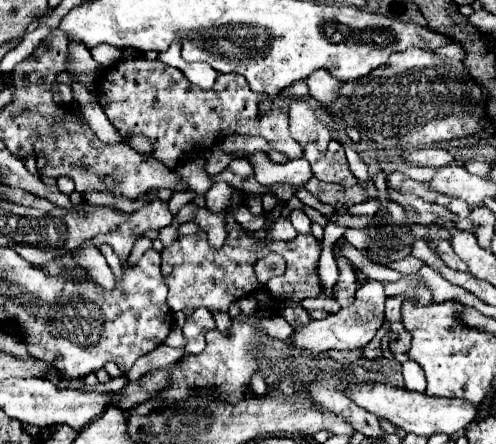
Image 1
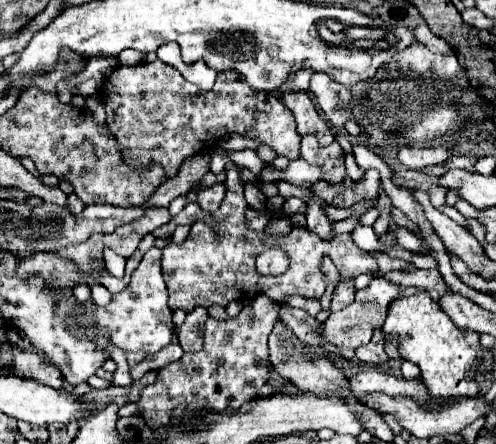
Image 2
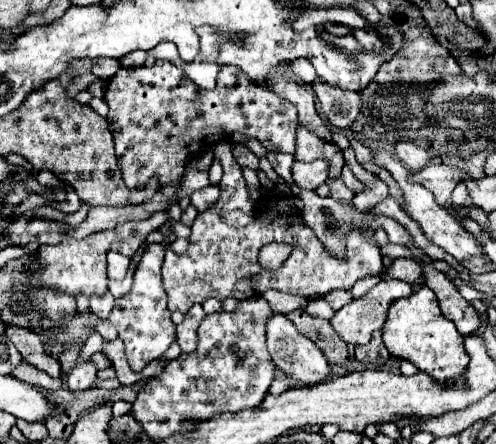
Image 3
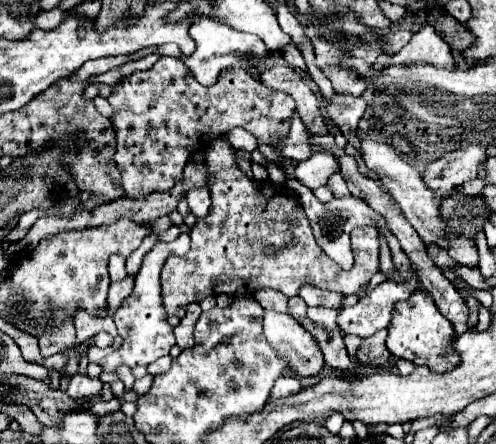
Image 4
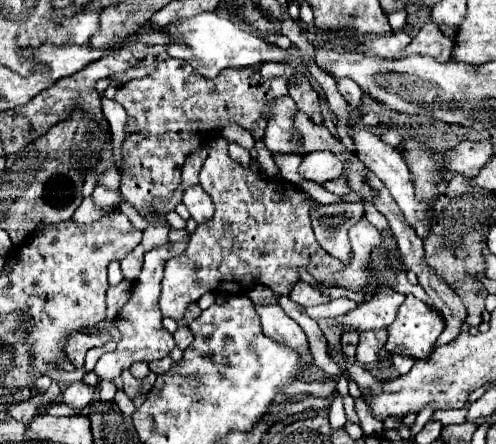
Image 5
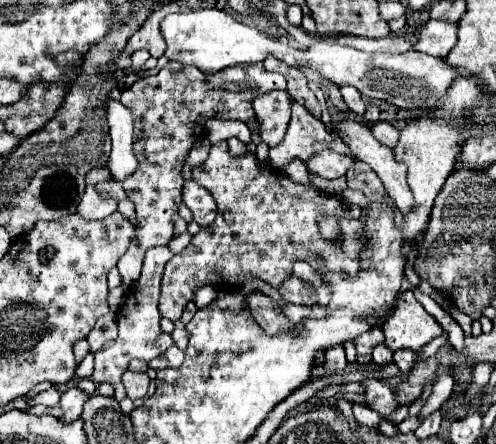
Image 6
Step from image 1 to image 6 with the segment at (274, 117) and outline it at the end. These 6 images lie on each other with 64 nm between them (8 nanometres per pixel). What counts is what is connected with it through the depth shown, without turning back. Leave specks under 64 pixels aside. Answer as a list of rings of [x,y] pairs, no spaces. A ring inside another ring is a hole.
[[[168,62],[156,76],[144,78],[136,84],[132,84],[130,88],[122,90],[122,104],[128,106],[134,114],[134,152],[138,158],[138,170],[124,180],[124,190],[128,192],[128,198],[134,202],[136,206],[136,216],[138,216],[138,224],[136,224],[136,236],[132,240],[132,244],[128,246],[128,250],[124,252],[124,256],[120,256],[118,260],[118,270],[122,276],[122,284],[124,286],[132,286],[138,278],[140,278],[140,270],[142,270],[142,262],[146,256],[146,250],[152,246],[166,246],[172,236],[174,236],[174,222],[172,218],[178,214],[178,206],[182,204],[182,164],[192,148],[192,144],[198,140],[198,130],[204,126],[206,118],[230,118],[230,120],[242,120],[244,124],[248,124],[248,128],[252,132],[258,132],[258,124],[256,124],[256,114],[252,110],[252,98],[256,94],[268,92],[268,90],[286,90],[286,78],[282,74],[274,74],[268,72],[262,62],[260,64],[248,64],[248,66],[232,66],[232,68],[224,68],[222,72],[216,74],[202,74],[196,66],[184,66],[178,62]],[[222,82],[240,82],[240,84],[250,84],[252,92],[228,92],[222,90],[220,84]]]

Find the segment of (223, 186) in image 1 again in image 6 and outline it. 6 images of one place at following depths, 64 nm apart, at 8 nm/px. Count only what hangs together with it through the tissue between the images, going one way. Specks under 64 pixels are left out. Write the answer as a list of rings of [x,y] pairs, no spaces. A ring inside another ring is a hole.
[[[186,180],[184,188],[182,188],[182,198],[184,198],[186,206],[192,210],[194,222],[198,222],[202,228],[212,224],[212,220],[216,216],[216,202],[204,186],[196,184],[194,180]]]

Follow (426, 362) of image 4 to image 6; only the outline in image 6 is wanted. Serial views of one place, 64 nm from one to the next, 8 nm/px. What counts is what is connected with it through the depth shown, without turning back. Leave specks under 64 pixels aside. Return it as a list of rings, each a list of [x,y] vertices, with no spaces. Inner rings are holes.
[[[412,290],[400,292],[392,316],[382,324],[382,332],[386,336],[384,344],[390,350],[410,348],[414,352],[420,352],[432,338],[442,336],[440,324],[414,298]]]

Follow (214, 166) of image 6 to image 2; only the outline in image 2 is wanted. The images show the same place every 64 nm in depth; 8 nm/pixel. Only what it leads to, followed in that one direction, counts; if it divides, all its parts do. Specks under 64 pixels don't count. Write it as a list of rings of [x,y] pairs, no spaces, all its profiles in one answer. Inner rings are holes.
[[[230,160],[226,162],[224,186],[226,186],[226,196],[220,208],[210,214],[214,226],[206,224],[204,220],[196,220],[192,224],[188,238],[182,244],[168,244],[162,250],[162,274],[170,294],[168,300],[170,310],[180,308],[184,312],[190,312],[194,306],[210,306],[210,304],[226,306],[230,300],[248,302],[258,294],[266,294],[276,302],[284,300],[290,294],[320,298],[328,286],[320,266],[324,258],[330,258],[336,264],[340,272],[340,282],[354,280],[360,274],[372,274],[378,270],[376,256],[372,252],[358,248],[352,240],[351,233],[343,233],[335,236],[330,242],[324,242],[314,232],[308,232],[308,228],[298,228],[298,226],[294,226],[284,236],[268,236],[266,232],[252,230],[246,224],[246,210],[250,206],[246,204],[244,198],[240,172],[236,164]],[[268,246],[280,246],[288,252],[290,266],[280,276],[262,276],[260,272],[256,272],[254,260],[260,254],[260,248],[268,248]]]

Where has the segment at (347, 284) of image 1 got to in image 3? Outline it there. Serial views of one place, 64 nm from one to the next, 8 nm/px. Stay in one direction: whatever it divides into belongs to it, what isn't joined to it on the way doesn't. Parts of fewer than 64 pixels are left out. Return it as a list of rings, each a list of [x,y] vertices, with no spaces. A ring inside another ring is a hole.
[[[336,290],[336,292],[328,292],[322,296],[324,302],[328,302],[328,306],[332,310],[340,310],[342,306],[350,304],[352,302],[352,294],[350,292],[344,292],[344,290]]]

